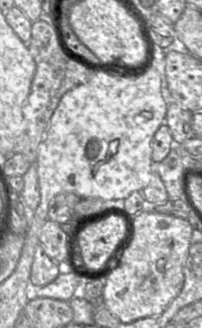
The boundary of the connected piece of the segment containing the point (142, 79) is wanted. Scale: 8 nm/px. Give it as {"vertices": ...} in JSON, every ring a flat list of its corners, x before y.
{"vertices":[[149,69,144,75,137,78,114,77,102,72,92,72,90,78,83,84,69,90,60,100,55,109,48,130,40,142,34,165,38,175,38,184,41,199,51,201,62,193,73,193,81,198,99,198,103,200,124,200,130,194,141,191,151,181,154,161,152,159,152,140,156,131,165,122,168,104,161,93,159,74,154,69]]}

